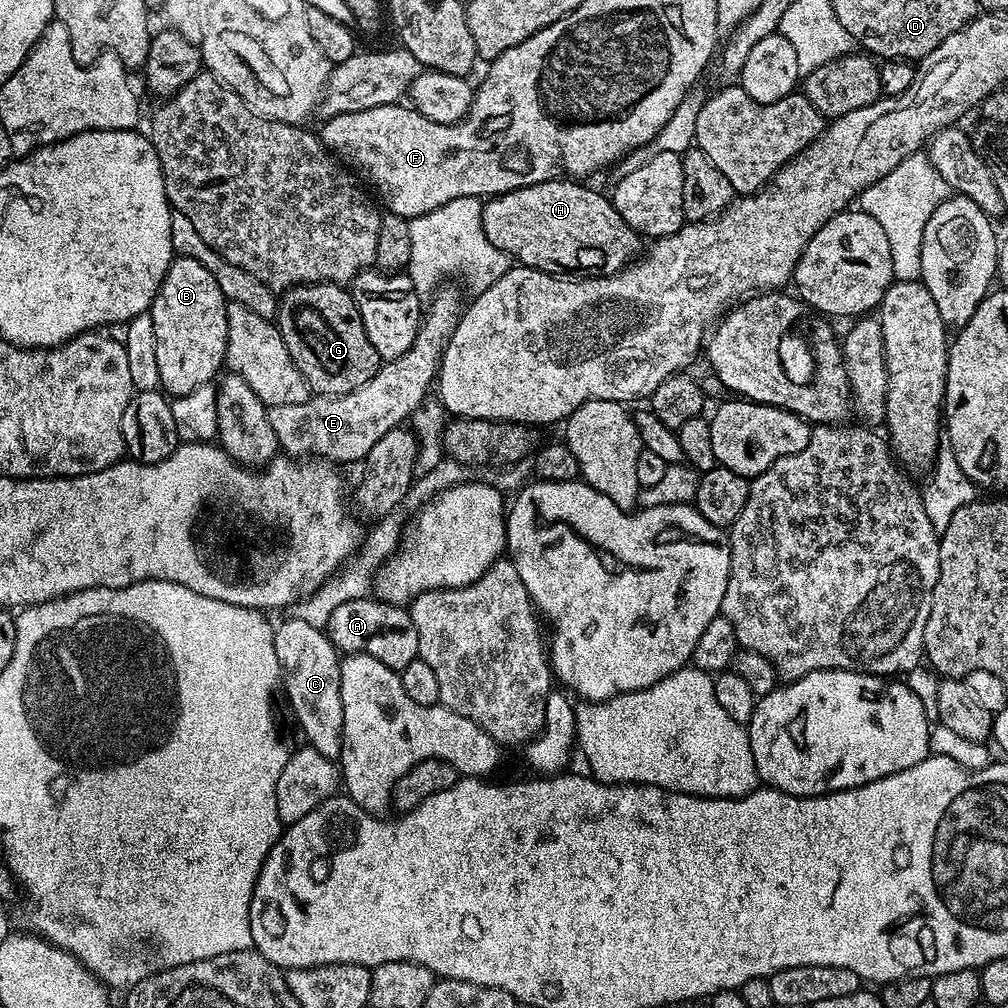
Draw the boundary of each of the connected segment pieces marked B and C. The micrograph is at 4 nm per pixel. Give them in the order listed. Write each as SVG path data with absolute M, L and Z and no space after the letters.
M185 256L173 259L150 309L160 388L169 397L190 394L190 390L212 384L221 375L228 354L228 306L214 274L202 262Z
M288 618L285 624L275 625L271 633L274 638L276 660L280 663L283 691L288 691L288 700L296 711L296 720L304 731L307 747L318 750L320 754L336 760L342 750L342 686L340 685L341 653L330 642L327 631L315 628L300 619Z

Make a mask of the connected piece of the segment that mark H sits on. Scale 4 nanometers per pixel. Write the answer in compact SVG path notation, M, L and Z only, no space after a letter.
M557 178L491 197L485 203L482 214L486 238L490 238L490 242L494 242L494 246L505 252L517 265L525 268L553 274L596 274L602 270L603 275L613 276L621 272L641 255L642 237L626 226L626 222L622 222L622 214L614 210L611 199L605 193L603 196L584 184L587 183L572 178Z

